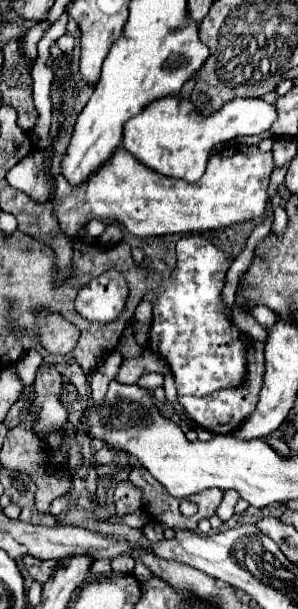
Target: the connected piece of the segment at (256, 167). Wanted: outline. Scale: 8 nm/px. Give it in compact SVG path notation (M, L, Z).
M237 145L211 155L205 175L197 183L187 183L155 173L121 147L85 185L73 187L59 173L55 177L57 199L53 211L59 217L61 231L69 237L75 237L77 229L91 219L111 219L137 237L207 231L263 217L273 169L271 151L263 153L259 147Z

